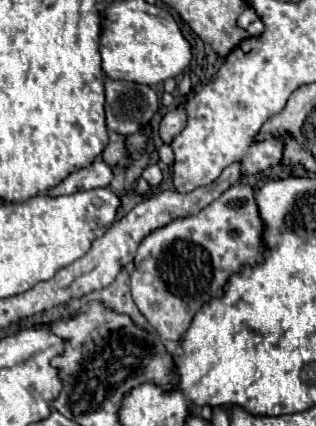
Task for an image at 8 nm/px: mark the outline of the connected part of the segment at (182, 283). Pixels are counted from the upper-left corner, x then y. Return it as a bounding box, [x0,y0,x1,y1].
[132,184,262,340]

